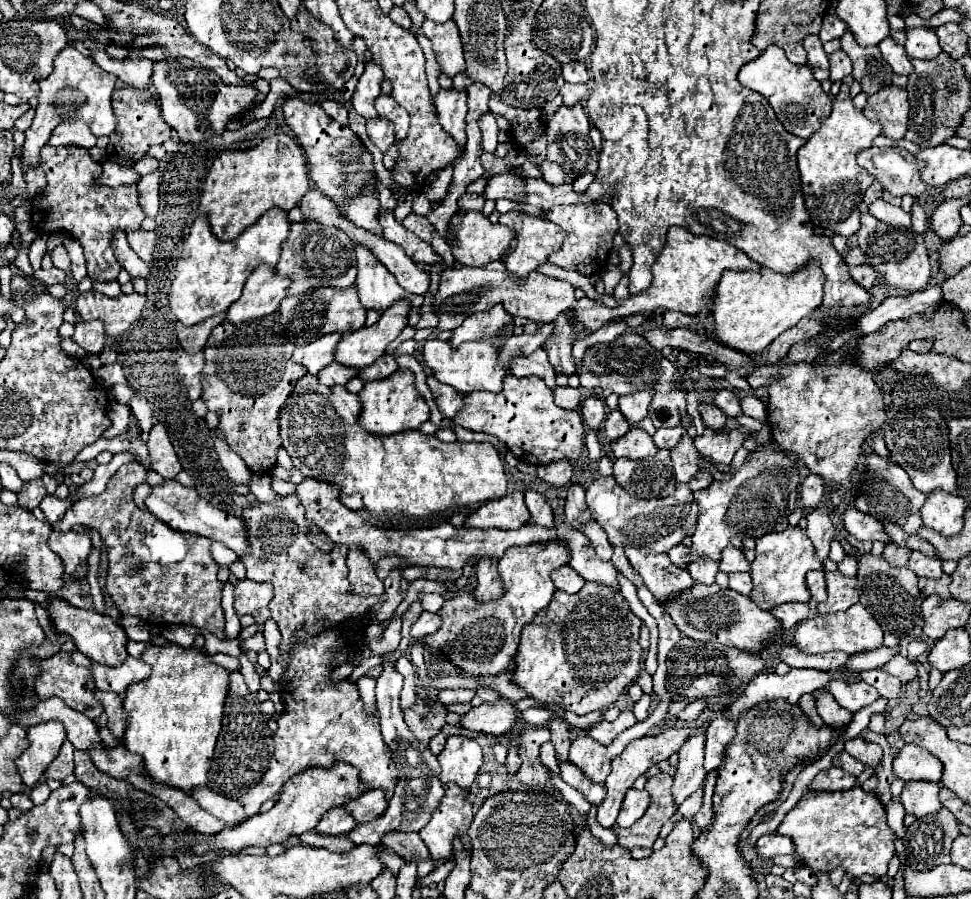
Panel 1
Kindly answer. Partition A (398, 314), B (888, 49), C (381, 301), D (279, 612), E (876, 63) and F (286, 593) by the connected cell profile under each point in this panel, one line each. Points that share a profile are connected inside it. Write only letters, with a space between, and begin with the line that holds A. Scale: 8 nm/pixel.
A
B
C
D F
E

